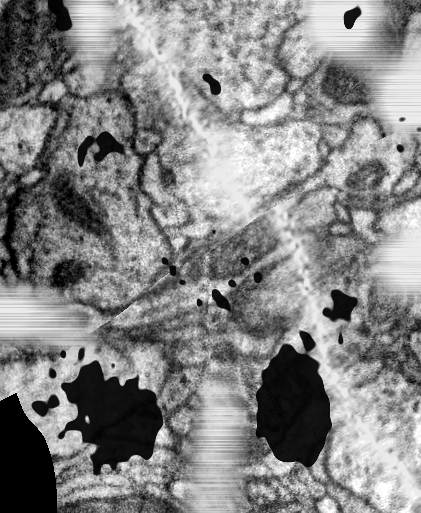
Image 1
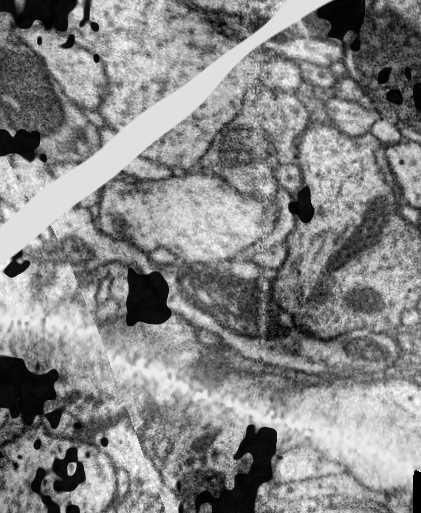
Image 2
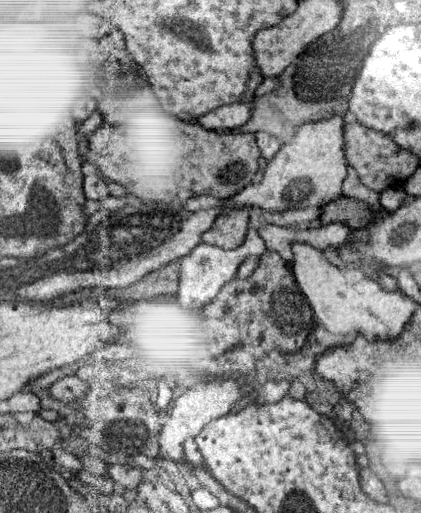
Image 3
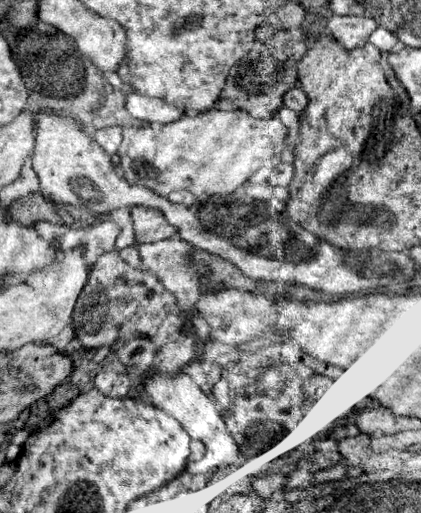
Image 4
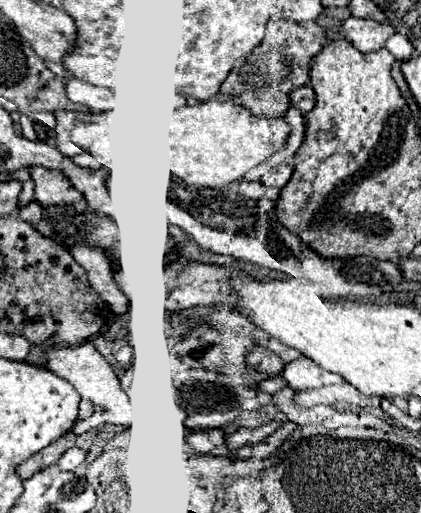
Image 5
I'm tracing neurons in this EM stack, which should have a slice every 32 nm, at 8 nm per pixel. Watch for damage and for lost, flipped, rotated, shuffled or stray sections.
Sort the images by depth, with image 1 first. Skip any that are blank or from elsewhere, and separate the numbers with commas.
1, 2, 5, 4, 3

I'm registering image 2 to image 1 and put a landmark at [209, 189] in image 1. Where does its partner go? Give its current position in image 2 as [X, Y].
[229, 227]

